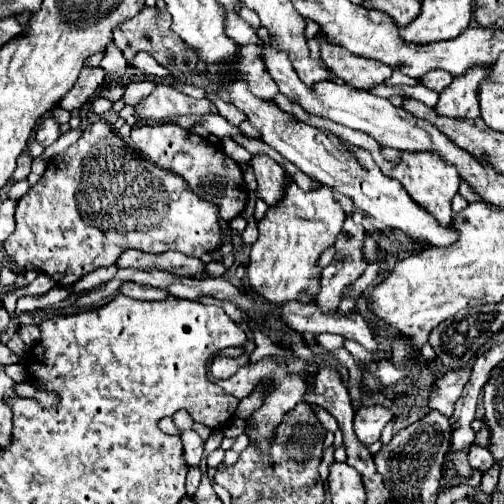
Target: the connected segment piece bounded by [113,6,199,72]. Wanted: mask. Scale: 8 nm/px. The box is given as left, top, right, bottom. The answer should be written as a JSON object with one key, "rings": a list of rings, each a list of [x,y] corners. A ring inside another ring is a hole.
{"rings":[[[143,8],[133,20],[121,24],[121,28],[113,30],[113,42],[123,50],[127,62],[131,62],[133,54],[147,52],[151,54],[159,64],[163,64],[169,72],[193,72],[197,66],[197,54],[193,54],[193,48],[189,48],[177,34],[171,32],[171,16],[165,10],[157,8]]]}

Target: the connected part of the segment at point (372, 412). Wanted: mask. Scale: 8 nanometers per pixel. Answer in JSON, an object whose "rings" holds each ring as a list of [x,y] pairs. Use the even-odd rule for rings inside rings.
{"rings":[[[361,406],[355,412],[355,434],[361,444],[369,446],[379,440],[381,430],[393,418],[393,412],[383,406]]]}

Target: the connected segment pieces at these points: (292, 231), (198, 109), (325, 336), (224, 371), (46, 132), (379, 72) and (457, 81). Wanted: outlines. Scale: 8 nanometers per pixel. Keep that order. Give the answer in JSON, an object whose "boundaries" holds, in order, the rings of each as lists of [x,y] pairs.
{"boundaries":[[[[285,174],[283,198],[275,206],[267,208],[263,220],[259,220],[259,238],[251,246],[249,284],[253,290],[267,302],[277,304],[297,300],[301,290],[307,290],[309,298],[313,298],[313,292],[317,292],[317,280],[321,276],[321,272],[313,268],[319,254],[333,246],[345,218],[347,216],[333,194],[333,188],[319,184],[315,190],[301,190],[297,188],[295,180]]],[[[157,82],[153,92],[135,104],[135,116],[147,120],[185,116],[185,114],[205,114],[205,112],[209,112],[207,100],[195,100],[165,82]]],[[[322,333],[314,335],[317,344],[328,351],[333,351],[344,346],[346,339],[337,334]]],[[[243,354],[243,356],[239,356],[239,358],[219,356],[219,358],[217,358],[217,364],[211,366],[211,372],[213,372],[215,378],[229,378],[229,376],[233,376],[233,374],[235,374],[241,366],[245,366],[245,364],[249,364],[247,354]]],[[[45,118],[45,120],[37,126],[37,130],[35,130],[35,140],[37,140],[41,146],[49,146],[49,144],[53,144],[53,142],[57,140],[59,134],[61,134],[61,132],[59,132],[59,124],[57,124],[53,118]]],[[[319,32],[315,36],[321,48],[321,58],[337,76],[341,76],[345,82],[349,82],[357,90],[367,90],[371,86],[383,84],[391,76],[391,68],[381,64],[379,60],[367,60],[355,54],[349,54],[345,48],[337,44],[329,44],[325,32]]],[[[491,66],[469,68],[469,72],[453,78],[453,82],[439,94],[437,110],[451,118],[477,118],[479,116],[479,86],[487,78]]]]}

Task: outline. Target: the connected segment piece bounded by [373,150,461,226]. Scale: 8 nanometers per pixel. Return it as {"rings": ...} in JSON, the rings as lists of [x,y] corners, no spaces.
{"rings":[[[379,150],[379,154],[373,152],[373,160],[381,168],[381,172],[385,172],[385,176],[399,180],[403,184],[403,188],[409,192],[409,196],[413,200],[417,200],[417,204],[423,204],[437,218],[439,224],[449,226],[453,220],[451,200],[457,194],[457,188],[461,182],[455,166],[449,164],[445,158],[437,156],[437,152],[399,152],[399,154],[401,154],[399,162],[389,162],[383,158],[383,154]]]}

